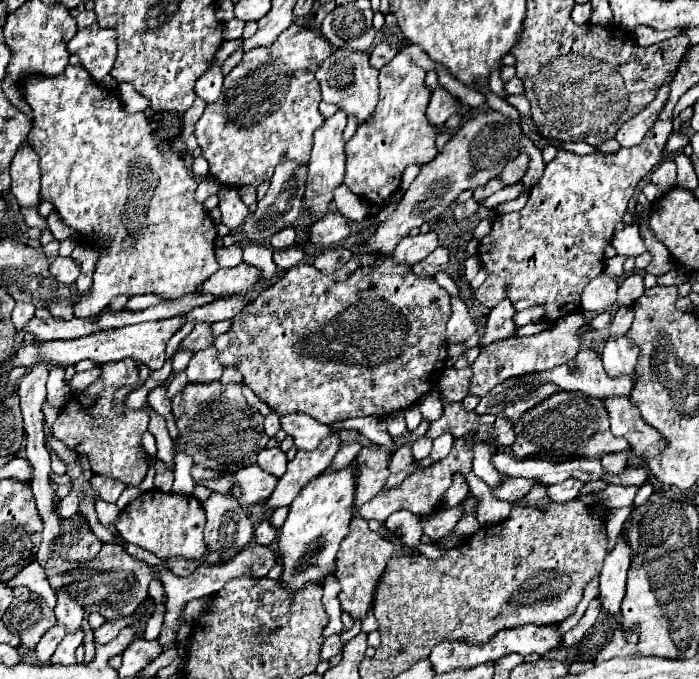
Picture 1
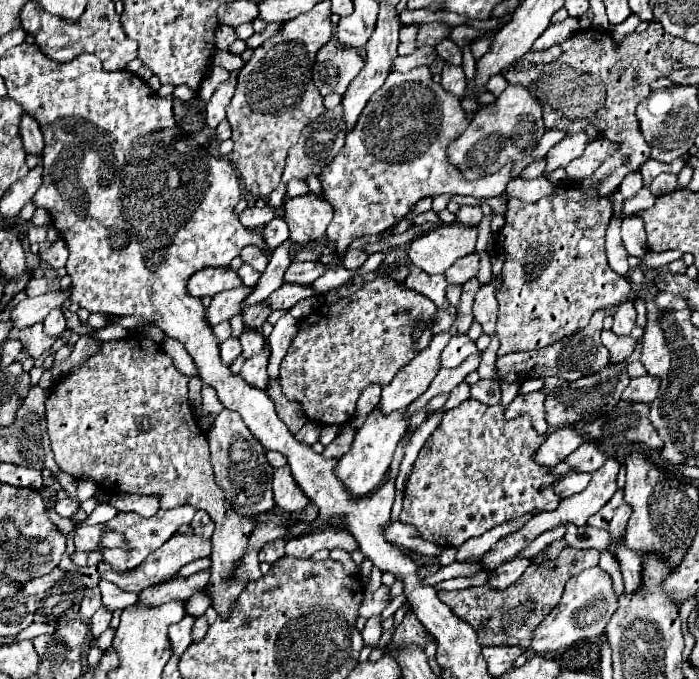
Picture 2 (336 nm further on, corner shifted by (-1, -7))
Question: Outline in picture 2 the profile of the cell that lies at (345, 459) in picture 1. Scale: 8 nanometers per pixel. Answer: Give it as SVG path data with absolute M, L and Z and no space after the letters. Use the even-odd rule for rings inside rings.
M480 353L470 355L462 365L458 365L456 369L440 369L440 373L434 377L434 381L430 383L430 387L426 389L424 395L420 395L412 405L408 405L408 415L412 415L414 411L418 411L422 405L426 405L432 397L440 395L440 393L450 393L458 383L464 381L464 377L470 371L476 371L480 363Z

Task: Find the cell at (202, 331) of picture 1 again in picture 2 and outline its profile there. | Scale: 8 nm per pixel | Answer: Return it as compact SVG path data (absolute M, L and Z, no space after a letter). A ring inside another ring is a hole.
M262 301L262 303L256 303L256 305L246 307L246 311L244 311L242 315L244 315L246 327L250 327L250 329L258 329L258 327L262 327L262 325L266 323L266 319L268 319L270 313L272 313L270 305L268 305L266 301Z

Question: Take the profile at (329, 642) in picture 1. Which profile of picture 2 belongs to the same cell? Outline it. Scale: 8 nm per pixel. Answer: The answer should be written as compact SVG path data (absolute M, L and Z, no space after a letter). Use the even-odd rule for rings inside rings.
M374 615L368 619L364 631L362 631L362 637L364 637L364 643L366 645L378 645L378 639L382 635L382 617L380 615Z

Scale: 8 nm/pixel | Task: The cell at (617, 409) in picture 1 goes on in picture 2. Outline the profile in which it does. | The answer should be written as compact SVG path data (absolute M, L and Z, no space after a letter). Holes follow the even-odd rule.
M598 309L592 315L592 321L590 321L588 327L584 327L582 331L576 331L574 335L568 335L566 339L560 339L558 343L554 343L546 349L510 353L510 355L498 357L496 367L498 367L500 377L506 379L506 381L518 381L518 383L524 383L526 379L534 379L534 377L552 377L552 375L574 381L574 379L580 379L584 375L600 371L610 361L608 359L608 349L600 341L600 331L602 331L604 317L606 317L606 309Z

